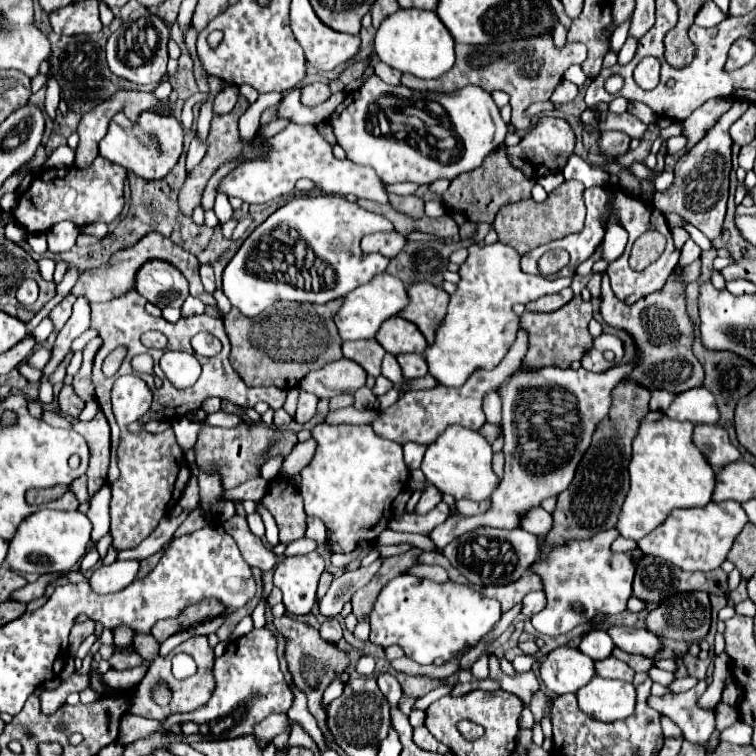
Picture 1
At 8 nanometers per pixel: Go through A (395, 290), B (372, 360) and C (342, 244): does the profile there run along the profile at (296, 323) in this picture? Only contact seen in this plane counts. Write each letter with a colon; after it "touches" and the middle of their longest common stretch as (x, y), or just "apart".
A: touches (333, 319)
B: touches (340, 348)
C: touches (283, 301)

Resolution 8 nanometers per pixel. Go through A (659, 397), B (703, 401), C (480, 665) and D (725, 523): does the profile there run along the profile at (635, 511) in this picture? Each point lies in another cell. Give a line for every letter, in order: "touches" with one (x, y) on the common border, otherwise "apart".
A: touches (657, 411)
B: touches (678, 420)
C: apart
D: touches (671, 512)

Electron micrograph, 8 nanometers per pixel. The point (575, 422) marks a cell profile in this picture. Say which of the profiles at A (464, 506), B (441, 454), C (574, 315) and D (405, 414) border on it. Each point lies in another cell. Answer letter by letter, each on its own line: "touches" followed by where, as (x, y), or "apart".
A: touches (478, 513)
B: touches (493, 490)
C: touches (543, 368)
D: touches (507, 380)

